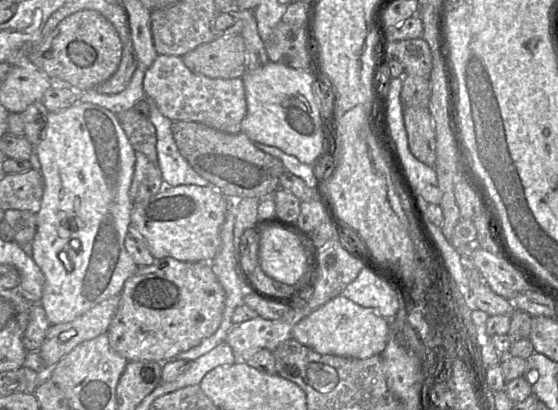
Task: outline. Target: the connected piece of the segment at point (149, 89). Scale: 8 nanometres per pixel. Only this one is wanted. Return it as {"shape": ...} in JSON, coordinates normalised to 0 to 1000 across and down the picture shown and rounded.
{"shape":[[[281,134],[272,159],[260,173],[256,217],[260,234],[271,239],[290,280],[306,295],[355,298],[410,327],[432,322],[432,295],[443,273],[437,207],[432,190],[375,190],[341,173],[323,137]]]}

